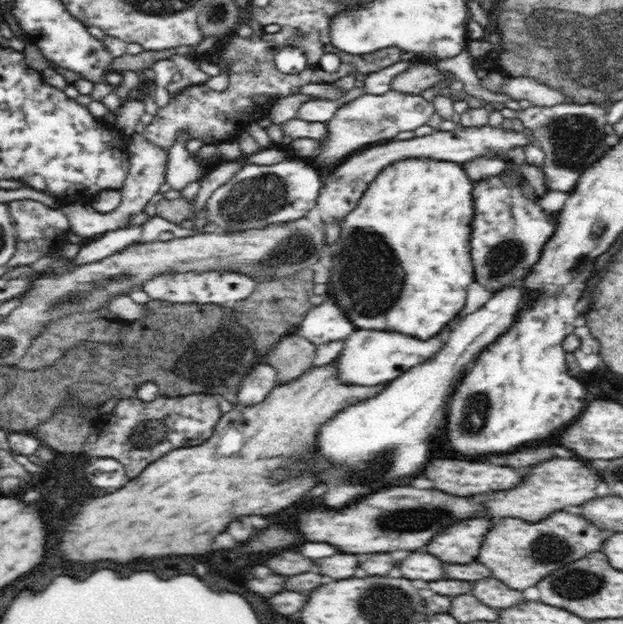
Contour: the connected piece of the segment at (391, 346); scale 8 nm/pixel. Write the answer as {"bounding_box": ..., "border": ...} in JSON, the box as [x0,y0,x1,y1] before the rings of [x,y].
{"bounding_box":[335,330,443,386],"border":[[[356,330],[343,343],[343,349],[335,359],[339,381],[342,384],[378,386],[384,382],[389,383],[430,358],[443,345],[443,338],[434,336],[426,341],[418,341],[416,338],[398,338],[398,334],[366,334],[366,330]]]}

